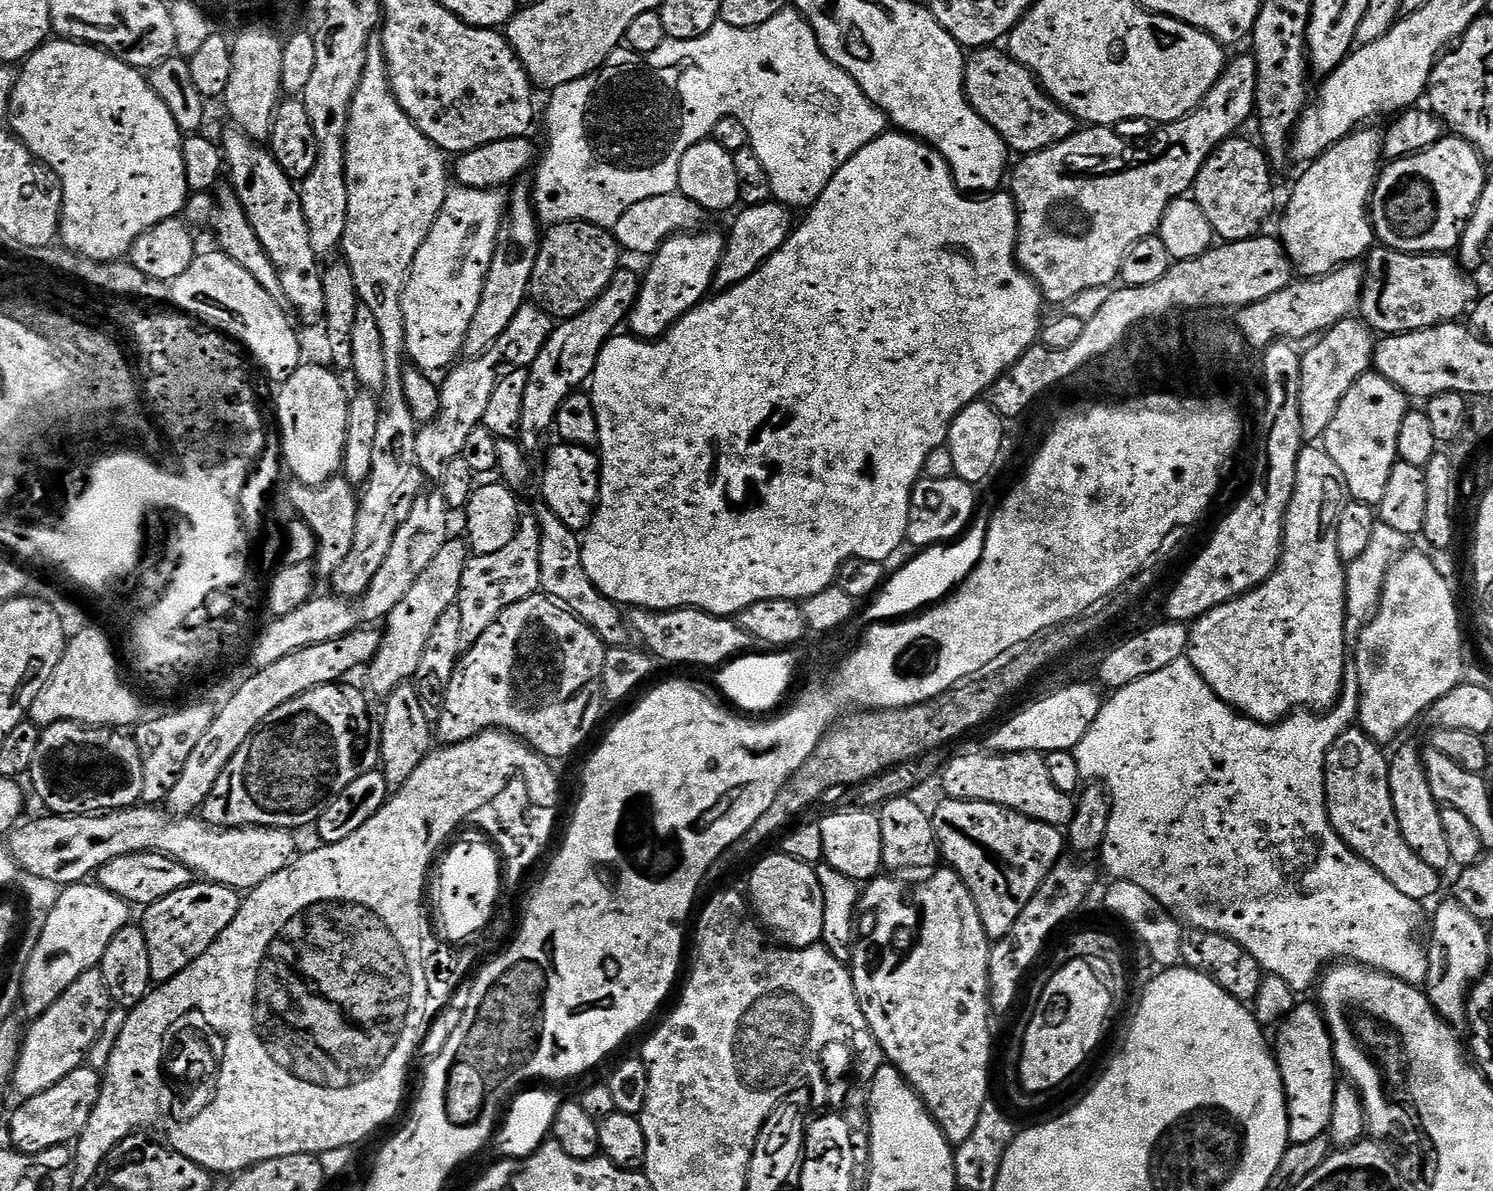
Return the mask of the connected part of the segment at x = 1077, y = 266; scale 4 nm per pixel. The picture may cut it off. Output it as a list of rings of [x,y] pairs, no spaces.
[[[1251,54],[1245,56],[1236,56],[1225,63],[1222,74],[1218,78],[1218,82],[1214,82],[1214,86],[1210,86],[1210,94],[1206,94],[1206,98],[1202,98],[1202,102],[1190,114],[1186,114],[1182,118],[1178,118],[1169,124],[1159,125],[1155,129],[1156,133],[1152,136],[1148,148],[1139,148],[1136,144],[1131,144],[1128,140],[1123,140],[1119,136],[1119,131],[1113,130],[1108,126],[1088,126],[1083,130],[1078,130],[1070,138],[1066,138],[1062,143],[1055,144],[1052,148],[1044,148],[1041,152],[1029,152],[1023,157],[1024,160],[1020,165],[1013,167],[1010,172],[1010,184],[1012,180],[1012,188],[1010,187],[1010,195],[1012,201],[1016,204],[1016,263],[1028,273],[1028,277],[1035,282],[1039,288],[1041,297],[1045,301],[1048,300],[1052,304],[1060,304],[1067,306],[1070,298],[1077,297],[1082,294],[1082,290],[1094,290],[1095,288],[1108,288],[1117,283],[1120,267],[1122,266],[1122,258],[1126,258],[1126,250],[1130,250],[1130,246],[1134,246],[1134,242],[1142,242],[1142,238],[1147,236],[1155,236],[1160,231],[1160,223],[1162,222],[1162,214],[1166,214],[1166,210],[1174,201],[1187,197],[1192,191],[1192,183],[1198,178],[1198,174],[1202,170],[1202,166],[1212,157],[1212,151],[1215,150],[1224,140],[1233,139],[1237,135],[1236,132],[1249,119],[1253,119],[1256,110],[1256,87],[1258,86],[1258,74],[1256,73],[1256,57]]]

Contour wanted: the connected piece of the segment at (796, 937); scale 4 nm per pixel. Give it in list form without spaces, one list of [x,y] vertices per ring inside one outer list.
[[[783,854],[768,856],[757,862],[746,892],[759,923],[765,929],[773,928],[778,935],[785,936],[787,947],[809,948],[812,944],[821,943],[824,899],[813,865]]]

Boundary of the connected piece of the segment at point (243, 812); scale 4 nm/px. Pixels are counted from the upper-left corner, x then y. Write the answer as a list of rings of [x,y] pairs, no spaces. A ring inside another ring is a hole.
[[[337,682],[335,684],[327,684],[326,686],[318,686],[298,698],[286,702],[282,706],[278,706],[278,710],[274,710],[274,714],[270,714],[270,718],[264,720],[263,726],[252,732],[250,738],[246,738],[246,742],[242,742],[242,746],[234,754],[234,758],[230,758],[226,770],[222,770],[222,778],[218,778],[218,782],[214,782],[214,790],[210,790],[210,794],[206,798],[202,809],[202,819],[204,823],[211,824],[212,827],[218,829],[286,828],[289,830],[297,830],[296,828],[304,828],[307,824],[308,827],[315,825],[325,805],[328,804],[337,793],[341,792],[344,787],[350,786],[356,779],[356,768],[360,768],[360,764],[356,764],[356,756],[360,756],[360,752],[364,752],[364,748],[368,748],[368,752],[372,752],[372,744],[368,744],[368,729],[374,726],[374,720],[368,717],[369,697],[365,695],[363,691],[360,693],[354,685],[348,683],[349,682]]]

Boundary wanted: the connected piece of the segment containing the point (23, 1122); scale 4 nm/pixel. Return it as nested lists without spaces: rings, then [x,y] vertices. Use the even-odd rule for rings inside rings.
[[[81,1066],[66,1074],[62,1082],[50,1086],[50,1090],[21,1099],[8,1120],[11,1147],[26,1156],[36,1156],[51,1148],[71,1145],[82,1134],[86,1122],[90,1122],[90,1114],[100,1097],[101,1083],[102,1076],[97,1069]]]

